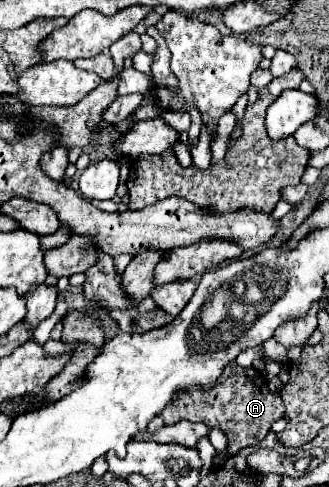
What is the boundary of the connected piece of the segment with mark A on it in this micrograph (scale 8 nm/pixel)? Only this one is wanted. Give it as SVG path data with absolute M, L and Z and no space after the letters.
M236 362L228 364L218 382L204 394L198 396L196 390L186 392L186 396L178 396L170 406L162 410L164 424L176 424L178 420L190 420L190 422L204 422L208 428L220 428L230 444L228 454L234 454L242 450L244 446L258 444L270 430L272 422L280 420L284 416L284 404L282 396L278 392L268 390L268 380L254 368L242 368Z

